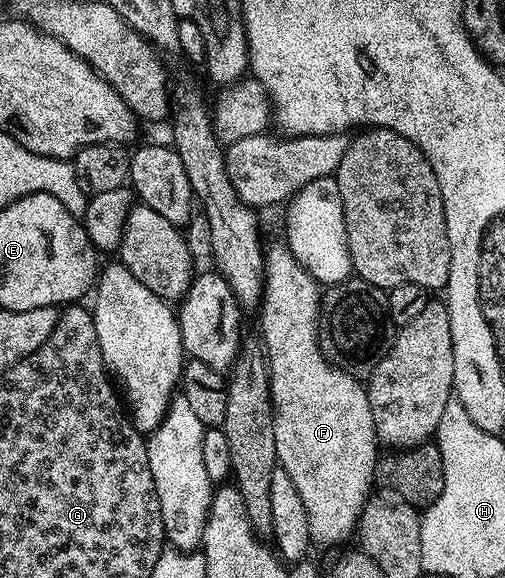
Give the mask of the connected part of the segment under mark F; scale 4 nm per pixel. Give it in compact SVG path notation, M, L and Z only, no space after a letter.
M287 244L280 246L267 247L264 255L264 297L260 300L258 313L260 313L260 331L259 337L262 339L264 352L268 360L268 377L270 379L268 387L272 393L272 419L274 420L274 441L277 445L277 463L279 469L286 471L290 476L290 480L294 480L294 488L296 494L302 500L302 504L306 508L306 520L308 521L308 536L320 546L336 546L332 548L340 548L345 545L344 542L348 537L353 537L354 531L360 524L360 513L374 490L373 474L375 472L376 461L378 459L378 439L376 436L376 425L374 424L374 416L370 408L370 400L365 383L359 378L355 378L352 374L339 370L337 366L332 365L324 352L320 348L320 299L322 297L322 287L320 283L314 281L310 276L310 272L306 272L306 268L302 268L302 264L297 260L296 256L290 252Z

